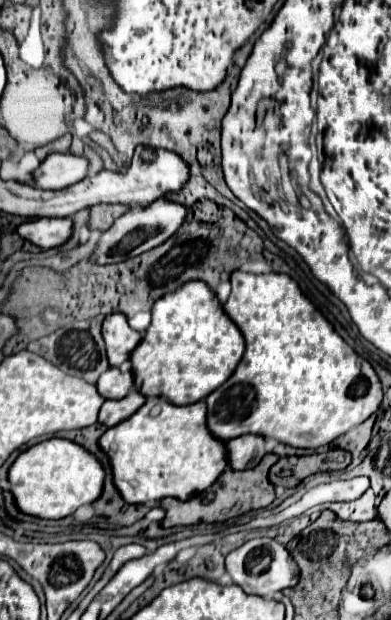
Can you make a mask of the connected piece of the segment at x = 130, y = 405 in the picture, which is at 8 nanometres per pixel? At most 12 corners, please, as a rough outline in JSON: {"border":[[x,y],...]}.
{"border":[[136,389],[124,399],[104,401],[98,423],[114,427],[146,399]]}

